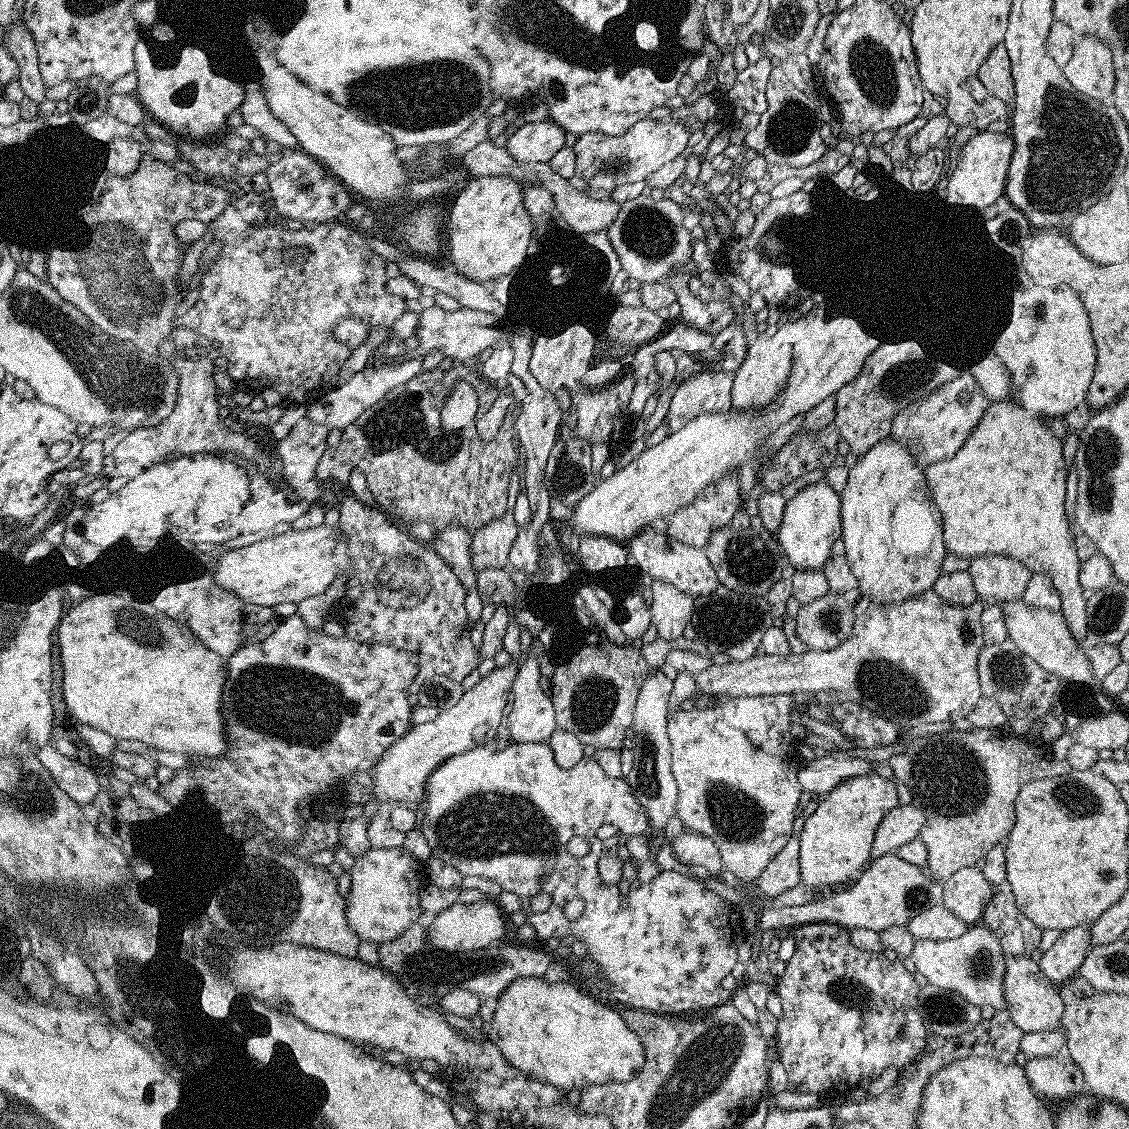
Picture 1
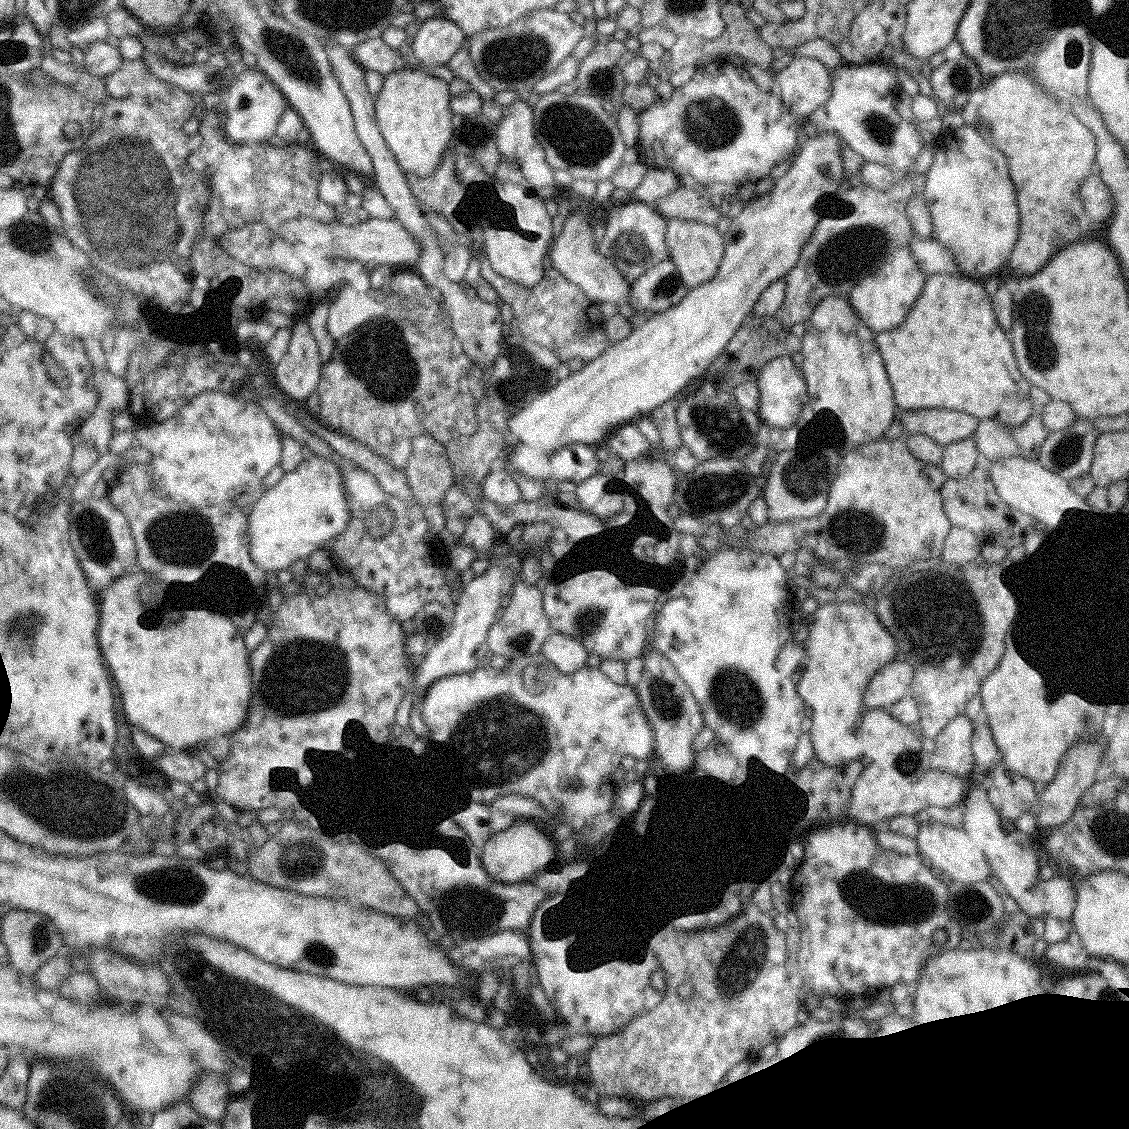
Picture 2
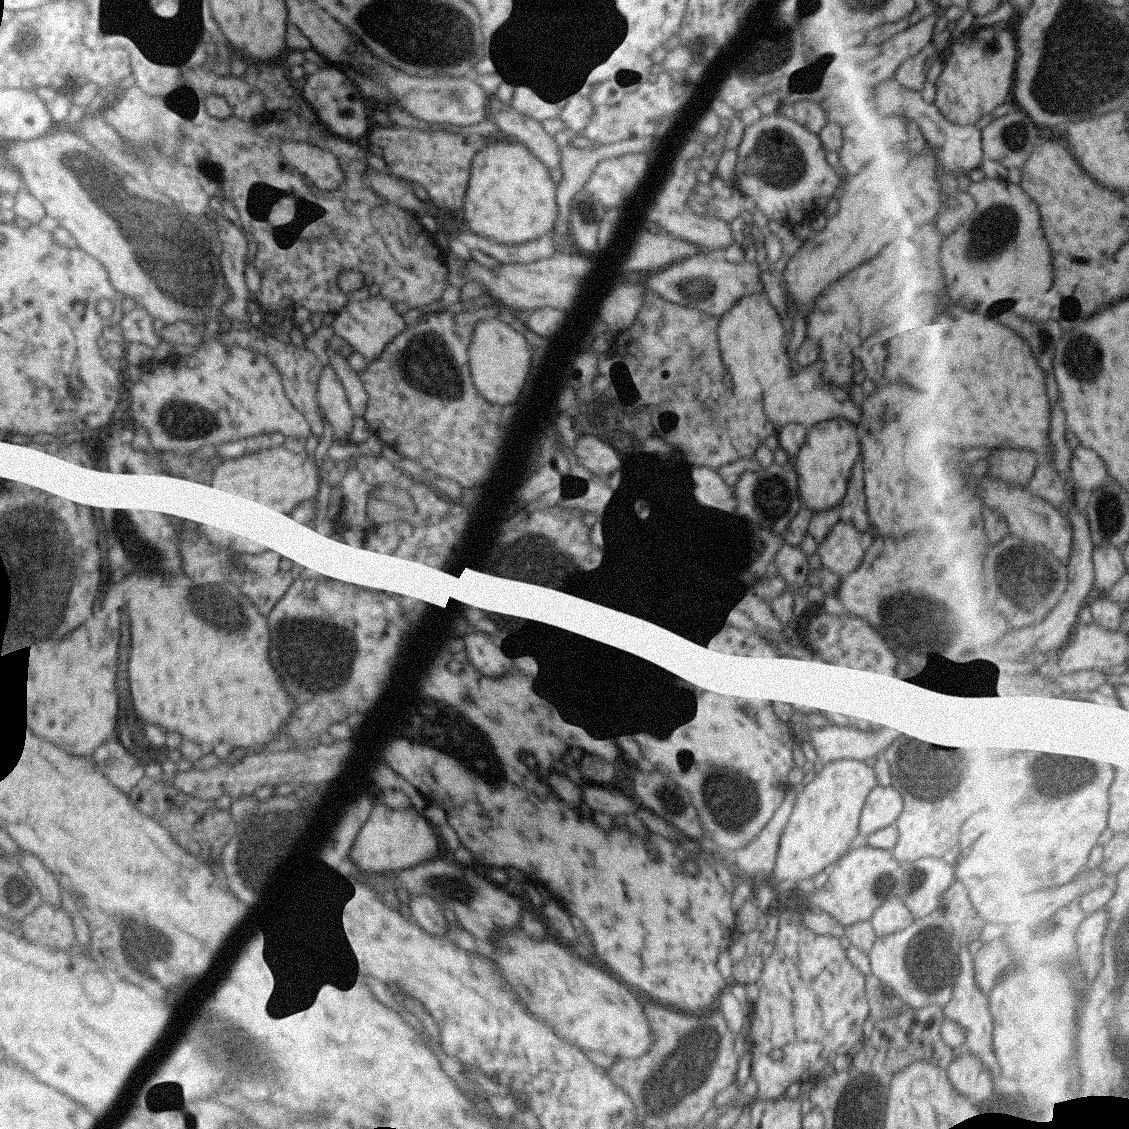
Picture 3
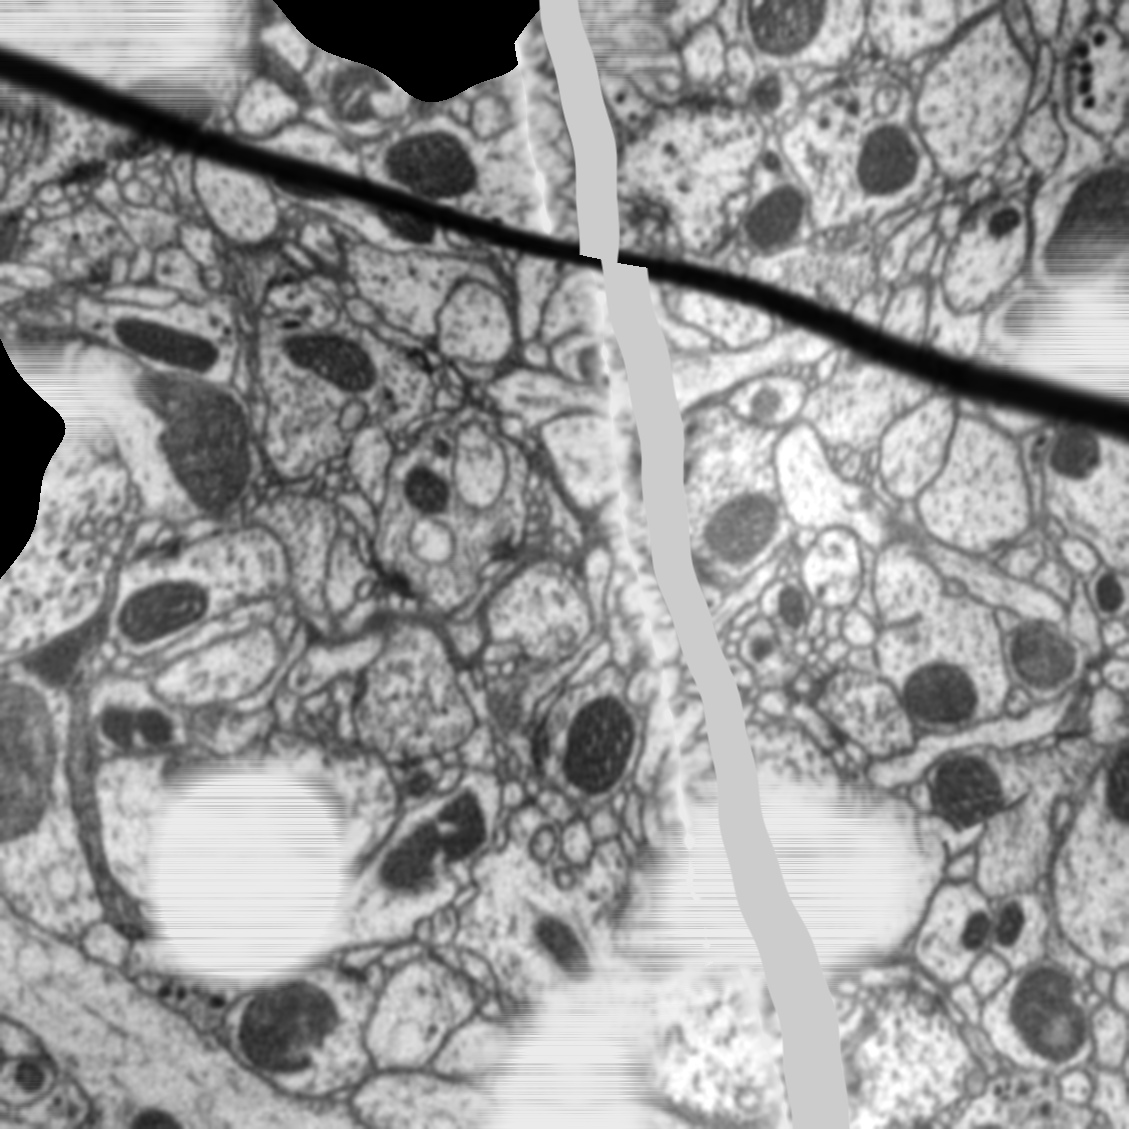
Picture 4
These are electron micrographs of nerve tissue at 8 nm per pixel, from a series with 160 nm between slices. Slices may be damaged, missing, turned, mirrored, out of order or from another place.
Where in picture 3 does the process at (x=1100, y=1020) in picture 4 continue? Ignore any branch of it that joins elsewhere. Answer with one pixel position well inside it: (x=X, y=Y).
(x=992, y=958)

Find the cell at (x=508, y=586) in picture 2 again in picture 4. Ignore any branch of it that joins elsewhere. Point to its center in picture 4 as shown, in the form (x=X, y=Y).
(x=430, y=857)

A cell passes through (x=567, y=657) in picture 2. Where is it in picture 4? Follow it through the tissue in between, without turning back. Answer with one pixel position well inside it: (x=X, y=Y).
(x=578, y=843)

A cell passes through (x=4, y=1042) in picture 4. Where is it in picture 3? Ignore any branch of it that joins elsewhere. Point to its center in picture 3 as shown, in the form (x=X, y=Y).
(x=38, y=872)

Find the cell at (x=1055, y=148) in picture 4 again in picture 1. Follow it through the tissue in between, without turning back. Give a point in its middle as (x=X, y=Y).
(x=996, y=73)

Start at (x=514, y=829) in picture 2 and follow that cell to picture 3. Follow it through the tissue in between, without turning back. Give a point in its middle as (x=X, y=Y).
(x=395, y=838)

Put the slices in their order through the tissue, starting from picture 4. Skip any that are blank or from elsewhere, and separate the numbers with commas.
4, 3, 1, 2

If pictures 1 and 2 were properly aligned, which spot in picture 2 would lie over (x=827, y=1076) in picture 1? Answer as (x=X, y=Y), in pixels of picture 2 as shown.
(x=844, y=987)

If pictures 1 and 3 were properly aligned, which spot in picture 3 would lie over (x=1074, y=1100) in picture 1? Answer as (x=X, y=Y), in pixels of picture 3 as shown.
(x=997, y=1088)

